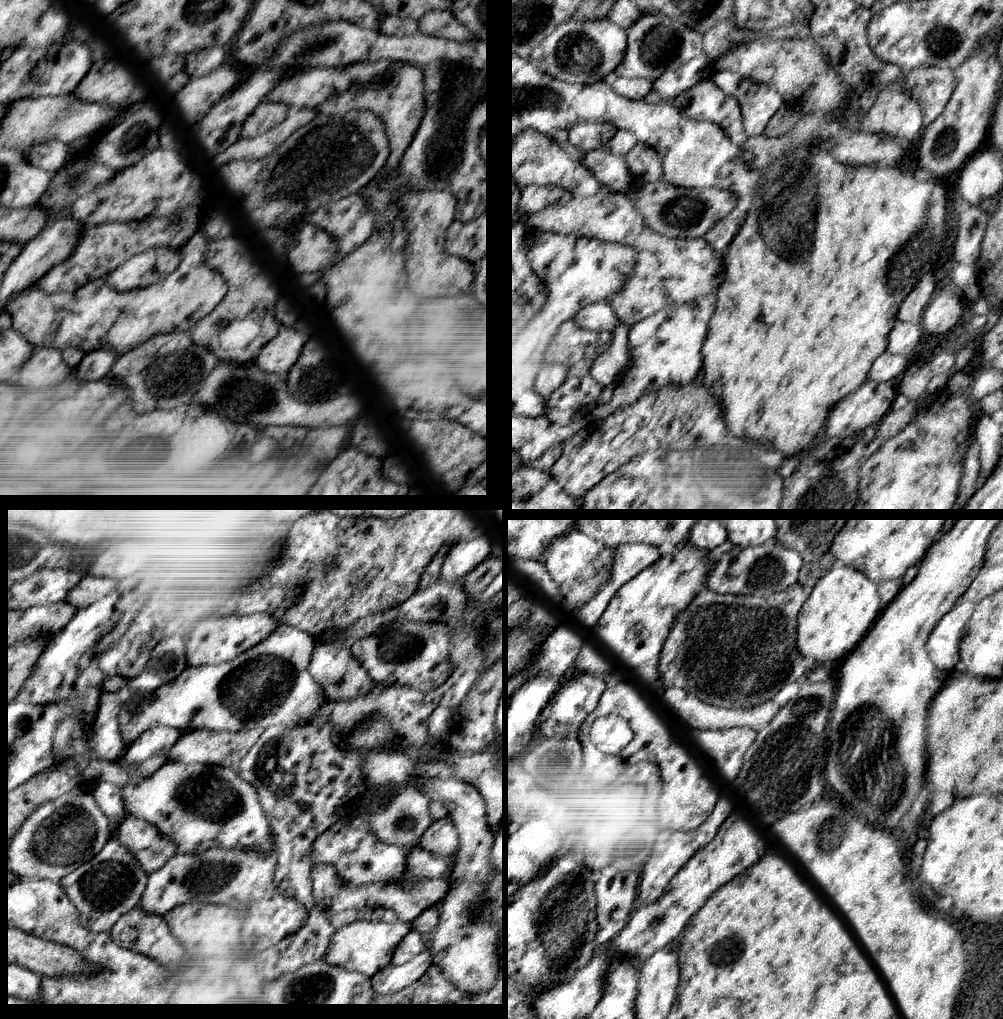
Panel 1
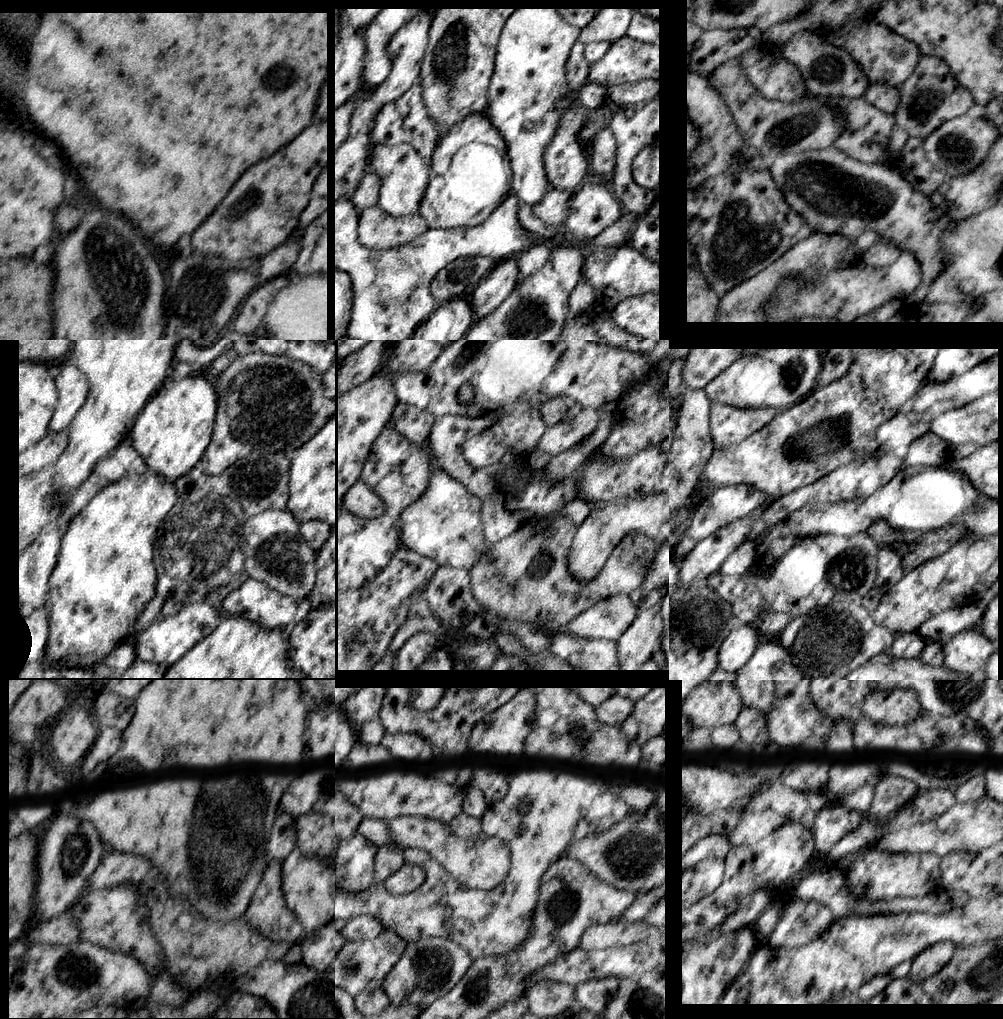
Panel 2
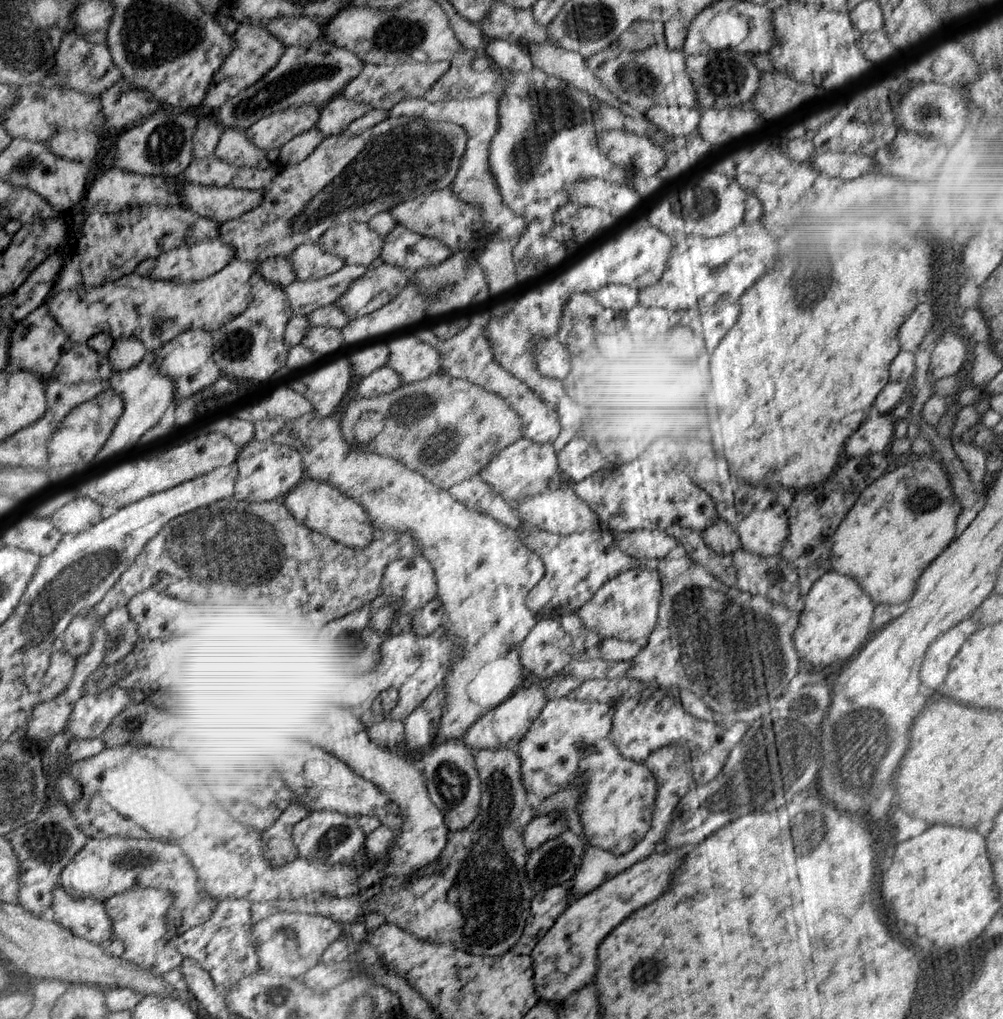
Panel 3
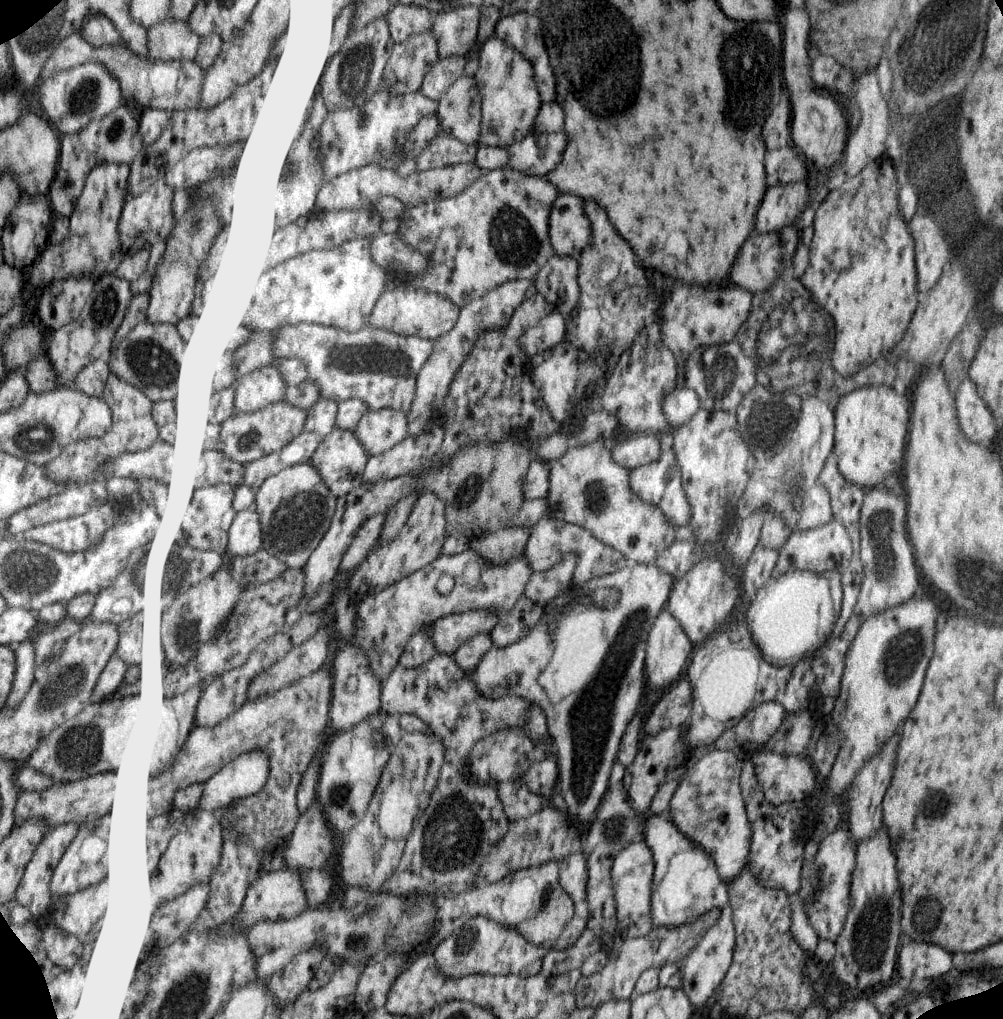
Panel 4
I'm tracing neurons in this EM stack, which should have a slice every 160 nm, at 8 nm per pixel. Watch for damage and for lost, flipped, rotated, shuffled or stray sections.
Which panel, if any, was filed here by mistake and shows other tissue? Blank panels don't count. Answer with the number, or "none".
none

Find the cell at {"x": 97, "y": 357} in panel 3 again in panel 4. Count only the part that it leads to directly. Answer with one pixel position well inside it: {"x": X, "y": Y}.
{"x": 14, "y": 625}

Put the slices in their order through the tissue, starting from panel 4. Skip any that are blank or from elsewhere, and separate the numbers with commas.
4, 2, 1, 3

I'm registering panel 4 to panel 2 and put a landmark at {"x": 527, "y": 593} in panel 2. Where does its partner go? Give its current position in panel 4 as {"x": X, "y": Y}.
{"x": 469, "y": 457}

